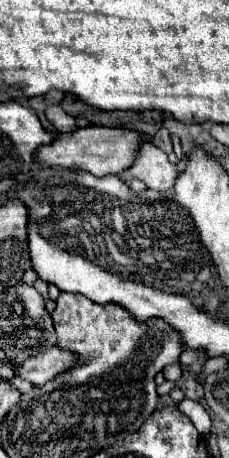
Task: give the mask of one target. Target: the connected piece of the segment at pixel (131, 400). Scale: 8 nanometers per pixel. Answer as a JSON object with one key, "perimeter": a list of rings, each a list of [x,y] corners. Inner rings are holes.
{"perimeter":[[[69,292],[59,294],[52,316],[59,348],[77,352],[81,358],[77,370],[52,380],[52,428],[139,428],[151,416],[159,400],[153,376],[161,372],[163,366],[177,364],[185,350],[179,332],[175,332],[165,320],[151,318],[139,322],[119,304],[95,304],[85,296]]]}

